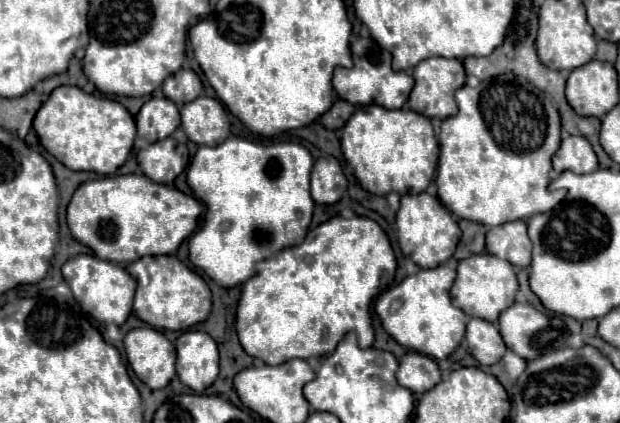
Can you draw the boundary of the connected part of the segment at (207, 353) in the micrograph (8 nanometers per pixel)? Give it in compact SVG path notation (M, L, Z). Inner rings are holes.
M185 331L177 341L177 377L189 389L201 393L219 375L217 343L201 331Z

